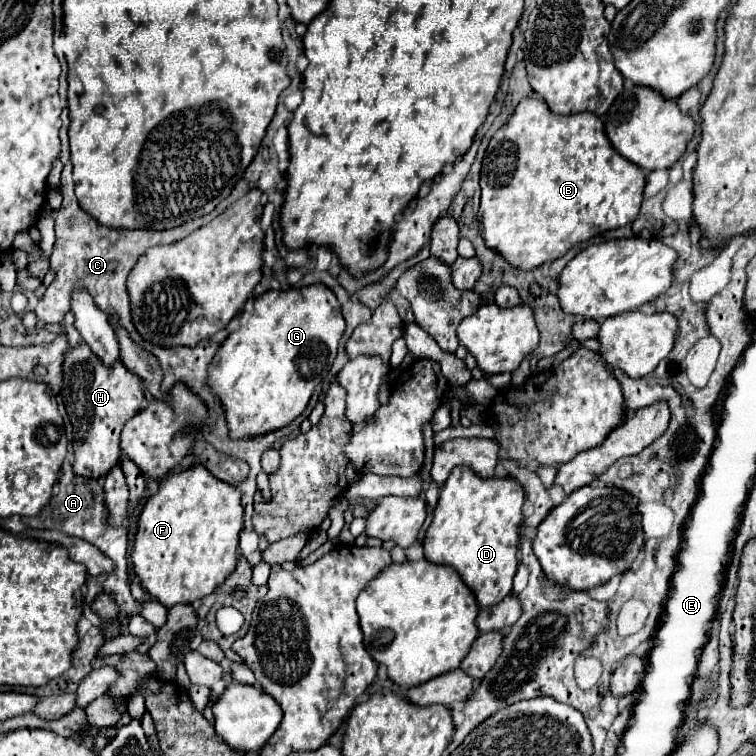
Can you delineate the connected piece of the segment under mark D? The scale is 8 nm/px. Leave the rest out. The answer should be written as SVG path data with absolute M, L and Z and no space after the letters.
M455 467L451 471L449 479L445 481L445 485L441 487L439 503L433 513L433 523L429 525L429 529L425 533L425 541L423 541L425 557L431 563L441 563L441 565L453 567L461 575L465 585L475 593L481 607L497 605L513 589L513 577L515 577L517 565L519 565L517 549L519 549L519 541L521 541L519 527L523 521L523 513L521 513L523 503L525 503L525 491L521 489L521 485L515 479L511 479L511 477L483 479L477 473L473 473L473 469L469 469L469 467Z

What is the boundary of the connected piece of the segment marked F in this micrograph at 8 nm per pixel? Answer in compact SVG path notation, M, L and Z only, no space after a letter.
M193 465L179 473L169 473L159 481L159 491L151 495L139 515L133 541L131 563L145 591L171 609L177 603L195 603L213 593L237 563L239 531L243 529L243 505L237 487L213 477L205 465Z

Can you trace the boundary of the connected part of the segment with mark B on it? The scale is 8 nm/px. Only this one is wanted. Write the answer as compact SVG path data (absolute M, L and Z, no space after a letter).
M525 97L515 107L507 125L503 125L483 157L481 169L481 207L479 223L485 245L509 257L519 269L535 269L545 261L563 257L573 245L599 233L625 227L637 219L647 177L631 161L613 153L605 137L605 125L595 113L557 115L539 97Z

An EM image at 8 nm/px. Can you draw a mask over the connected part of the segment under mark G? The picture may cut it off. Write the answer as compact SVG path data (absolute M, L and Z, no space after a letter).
M323 283L307 285L307 287L289 287L289 289L285 289L285 291L273 291L273 289L271 289L271 291L265 291L263 295L259 295L259 297L253 301L253 309L241 317L241 327L239 327L237 331L229 333L229 337L219 345L219 351L217 351L217 355L213 357L213 365L209 365L209 385L211 385L213 393L217 393L217 397L221 399L221 403L223 403L223 407L225 407L227 425L229 425L229 431L231 431L229 435L231 435L233 439L247 439L247 437L253 437L253 435L263 435L263 433L275 431L275 429L279 429L279 427L285 427L285 425L289 425L295 417L299 417L299 415L305 411L305 407L307 407L307 403L309 403L309 399L311 399L315 387L317 387L317 385L325 379L325 375L331 371L331 365L333 365L333 361L335 361L335 357L337 357L339 341L341 341L341 337L343 337L343 331L345 331L345 319L343 319L343 315L341 315L341 305L339 305L335 293L329 291L327 285L323 285Z

